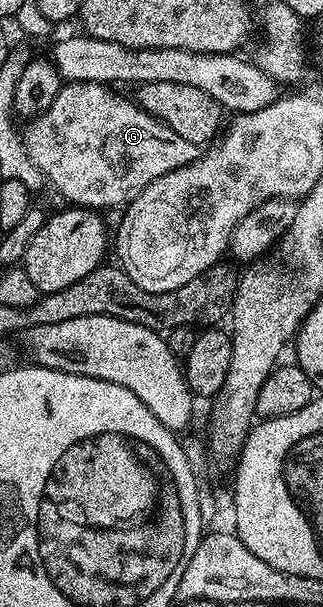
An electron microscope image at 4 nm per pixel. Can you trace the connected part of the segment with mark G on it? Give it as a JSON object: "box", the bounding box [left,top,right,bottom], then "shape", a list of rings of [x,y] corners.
{"box":[21,82,200,209],"shape":[[[67,82],[59,89],[56,101],[52,101],[52,105],[48,105],[48,109],[44,109],[39,115],[33,116],[31,123],[34,124],[27,131],[23,130],[21,132],[22,140],[27,147],[28,156],[35,162],[36,168],[40,169],[45,182],[50,187],[51,185],[54,186],[67,199],[65,201],[67,204],[91,209],[103,209],[102,207],[125,209],[133,199],[140,197],[140,193],[144,193],[144,189],[148,189],[148,185],[152,185],[152,181],[164,177],[169,171],[175,171],[184,165],[194,162],[200,154],[199,144],[192,141],[184,141],[184,137],[180,137],[180,133],[172,133],[172,129],[168,129],[168,125],[164,125],[159,119],[148,114],[143,107],[138,106],[133,98],[125,99],[124,96],[117,95],[114,91],[117,90],[111,89],[104,83]]]}

